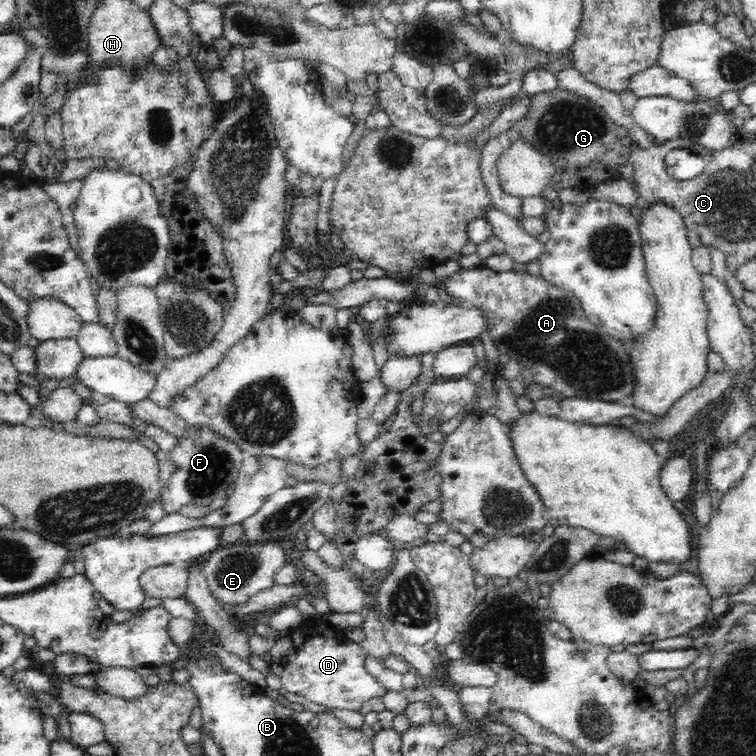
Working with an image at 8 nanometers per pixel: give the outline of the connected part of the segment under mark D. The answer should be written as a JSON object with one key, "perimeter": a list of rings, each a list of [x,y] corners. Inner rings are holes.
{"perimeter":[[[302,626],[289,635],[290,650],[283,656],[282,670],[278,677],[282,692],[306,697],[306,699],[338,710],[360,710],[368,700],[383,698],[387,689],[380,680],[366,670],[367,652],[359,644],[340,644],[340,640],[324,640],[324,634]]]}

